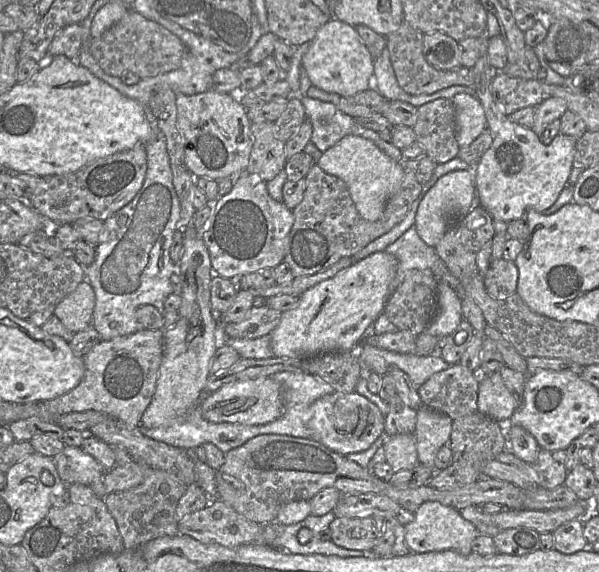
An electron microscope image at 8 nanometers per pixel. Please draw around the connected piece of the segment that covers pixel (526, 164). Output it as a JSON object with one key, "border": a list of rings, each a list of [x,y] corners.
{"border":[[[485,31],[478,38],[480,38],[480,56],[471,68],[474,75],[474,85],[472,88],[477,93],[477,98],[483,106],[487,119],[487,127],[492,135],[492,144],[475,167],[475,185],[480,205],[489,212],[494,222],[503,221],[508,223],[519,219],[525,211],[528,212],[531,209],[544,212],[556,202],[561,191],[568,183],[578,139],[559,133],[550,144],[545,145],[531,128],[526,128],[512,122],[501,111],[494,102],[490,92],[491,82],[498,70],[492,67],[488,60],[489,37]]]}

